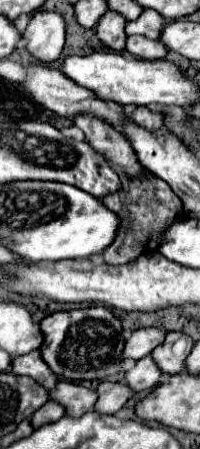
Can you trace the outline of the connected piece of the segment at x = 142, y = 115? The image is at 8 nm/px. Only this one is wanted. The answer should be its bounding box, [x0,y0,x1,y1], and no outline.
[124,105,162,131]

